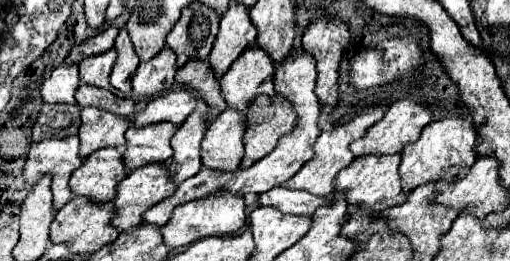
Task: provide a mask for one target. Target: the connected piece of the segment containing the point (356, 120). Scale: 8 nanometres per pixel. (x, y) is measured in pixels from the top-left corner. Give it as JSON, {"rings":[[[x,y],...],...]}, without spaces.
{"rings":[[[375,105],[375,107],[369,107],[365,111],[361,111],[359,115],[355,115],[351,121],[343,123],[343,125],[337,125],[335,129],[331,131],[323,131],[319,137],[317,137],[317,143],[315,143],[315,155],[311,161],[307,161],[297,175],[293,175],[289,181],[285,181],[285,187],[289,189],[305,189],[313,195],[319,195],[319,197],[327,197],[331,191],[333,191],[333,181],[337,177],[337,173],[341,169],[345,169],[345,165],[349,165],[349,161],[353,161],[353,153],[349,149],[349,141],[353,141],[353,137],[361,137],[361,133],[367,129],[367,125],[373,125],[373,121],[381,119],[385,113],[385,109],[381,105]]]}

